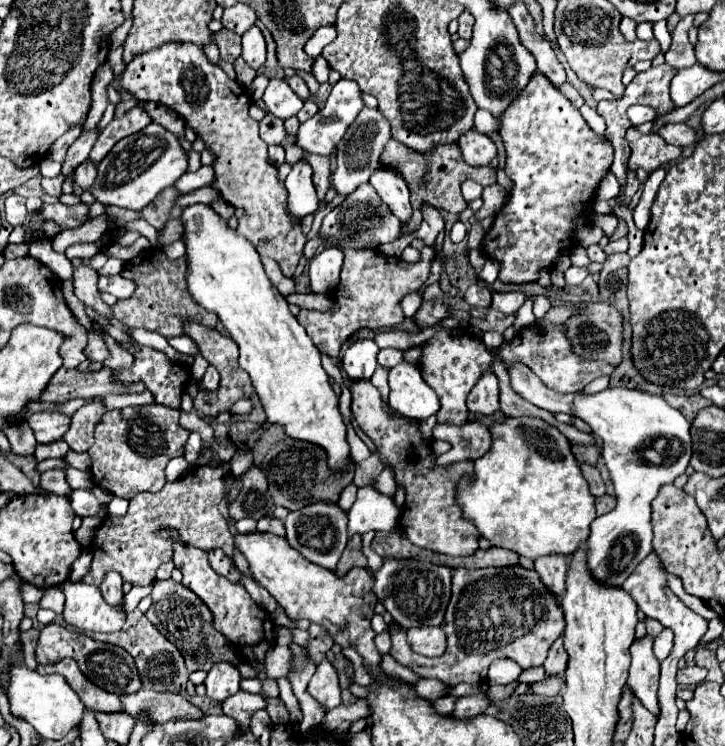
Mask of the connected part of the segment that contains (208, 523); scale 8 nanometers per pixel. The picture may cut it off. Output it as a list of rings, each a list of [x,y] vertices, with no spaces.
[[[218,462],[214,466],[196,466],[184,478],[176,482],[168,482],[162,492],[150,494],[142,492],[130,500],[130,508],[124,516],[108,514],[96,536],[94,536],[94,558],[90,572],[82,578],[86,584],[98,586],[108,570],[116,570],[122,574],[126,582],[132,586],[148,586],[156,580],[156,570],[160,564],[172,560],[172,542],[168,538],[160,538],[158,530],[176,530],[180,540],[188,546],[196,546],[200,550],[224,550],[226,556],[232,558],[234,536],[228,530],[226,522],[214,518],[214,504],[218,506],[222,498],[236,500],[242,490],[240,478],[234,478],[234,484],[226,488],[228,478],[232,476],[230,462]]]

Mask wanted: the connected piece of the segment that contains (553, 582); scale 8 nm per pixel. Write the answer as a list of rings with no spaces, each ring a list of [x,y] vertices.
[[[542,556],[536,560],[536,572],[540,574],[542,584],[558,604],[562,602],[562,596],[566,592],[566,572],[568,572],[568,558],[564,556]]]

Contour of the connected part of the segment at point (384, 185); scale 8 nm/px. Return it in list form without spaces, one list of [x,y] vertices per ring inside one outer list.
[[[380,168],[372,174],[370,182],[376,188],[378,196],[382,198],[382,202],[388,204],[392,214],[402,224],[406,224],[412,216],[412,206],[410,206],[410,192],[408,192],[408,186],[404,184],[404,180],[400,180],[400,176],[396,176],[396,172],[388,172],[388,170]]]

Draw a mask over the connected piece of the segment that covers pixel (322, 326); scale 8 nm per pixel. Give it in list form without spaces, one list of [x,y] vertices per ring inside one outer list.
[[[424,246],[420,250],[420,260],[410,264],[402,258],[392,258],[376,250],[360,250],[360,248],[346,248],[344,250],[344,264],[340,272],[340,284],[336,286],[336,298],[334,306],[326,312],[316,310],[300,310],[298,322],[306,328],[308,336],[314,340],[316,348],[320,352],[332,356],[338,360],[340,346],[358,330],[370,328],[370,330],[386,330],[394,328],[404,320],[400,300],[420,290],[422,284],[428,280],[430,264],[434,260],[434,250]]]

